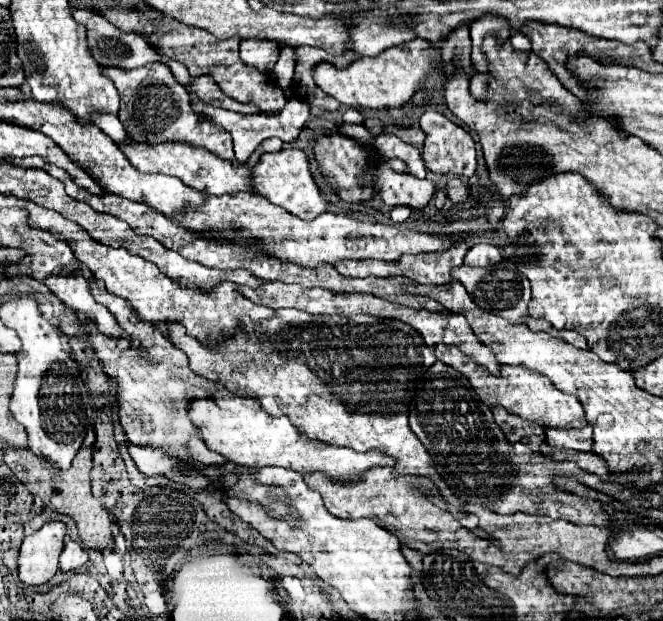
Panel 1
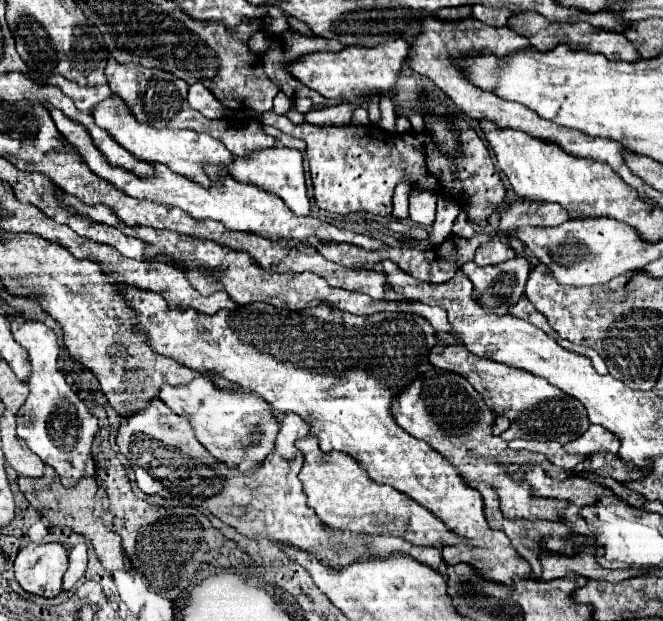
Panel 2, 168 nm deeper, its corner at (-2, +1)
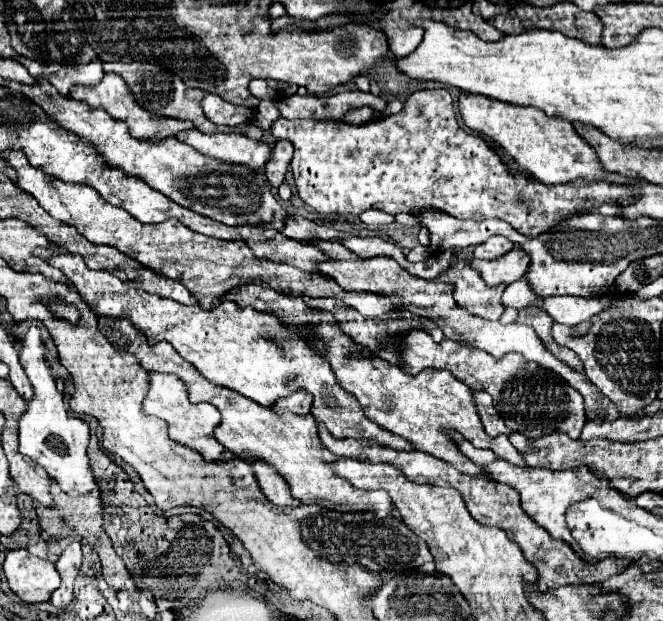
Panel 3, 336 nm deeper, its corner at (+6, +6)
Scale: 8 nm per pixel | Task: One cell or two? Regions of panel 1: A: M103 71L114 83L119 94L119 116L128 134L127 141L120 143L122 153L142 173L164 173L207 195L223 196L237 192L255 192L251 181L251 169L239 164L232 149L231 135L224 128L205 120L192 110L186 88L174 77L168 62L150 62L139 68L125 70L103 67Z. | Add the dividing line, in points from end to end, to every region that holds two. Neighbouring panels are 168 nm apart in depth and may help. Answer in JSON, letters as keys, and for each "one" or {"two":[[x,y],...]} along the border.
{"A":{"two":[[128,137],[148,143],[184,140],[228,159],[235,166],[240,164]]}}

